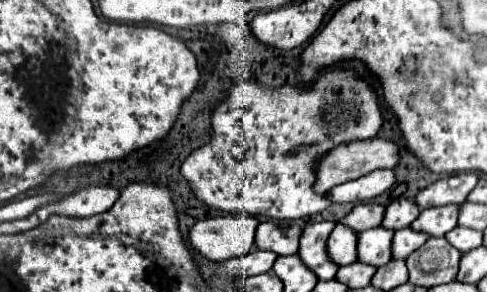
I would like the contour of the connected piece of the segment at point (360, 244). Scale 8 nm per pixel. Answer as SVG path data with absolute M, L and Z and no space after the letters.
M375 227L357 233L357 261L373 267L381 267L391 259L391 235L393 231Z

